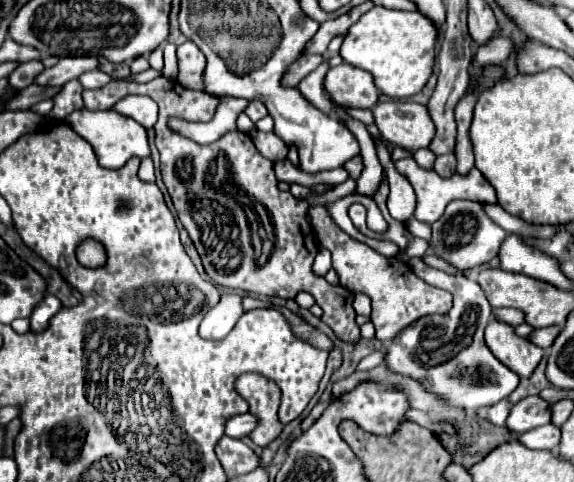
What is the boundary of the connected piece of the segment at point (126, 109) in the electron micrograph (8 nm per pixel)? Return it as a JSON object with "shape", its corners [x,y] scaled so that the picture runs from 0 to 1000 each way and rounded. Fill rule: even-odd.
{"shape":[[[226,199],[209,207],[199,228],[206,228],[216,241],[233,245],[240,257],[247,257],[254,270],[268,266],[272,257],[272,241],[275,241],[275,220],[265,212],[265,203],[251,203],[251,199]]]}

